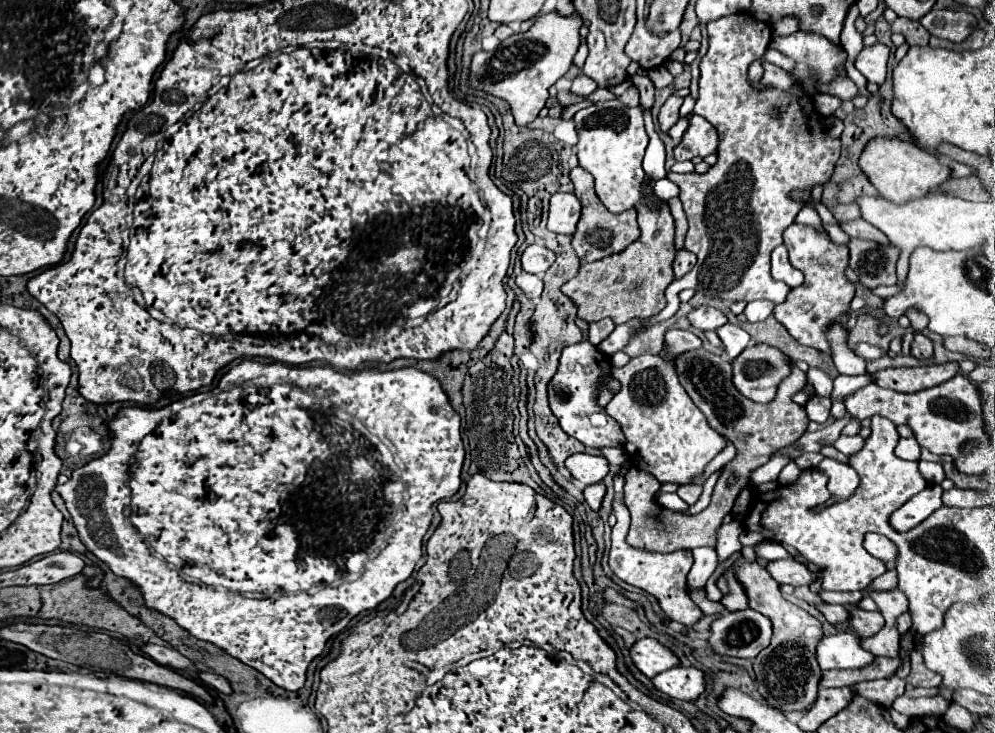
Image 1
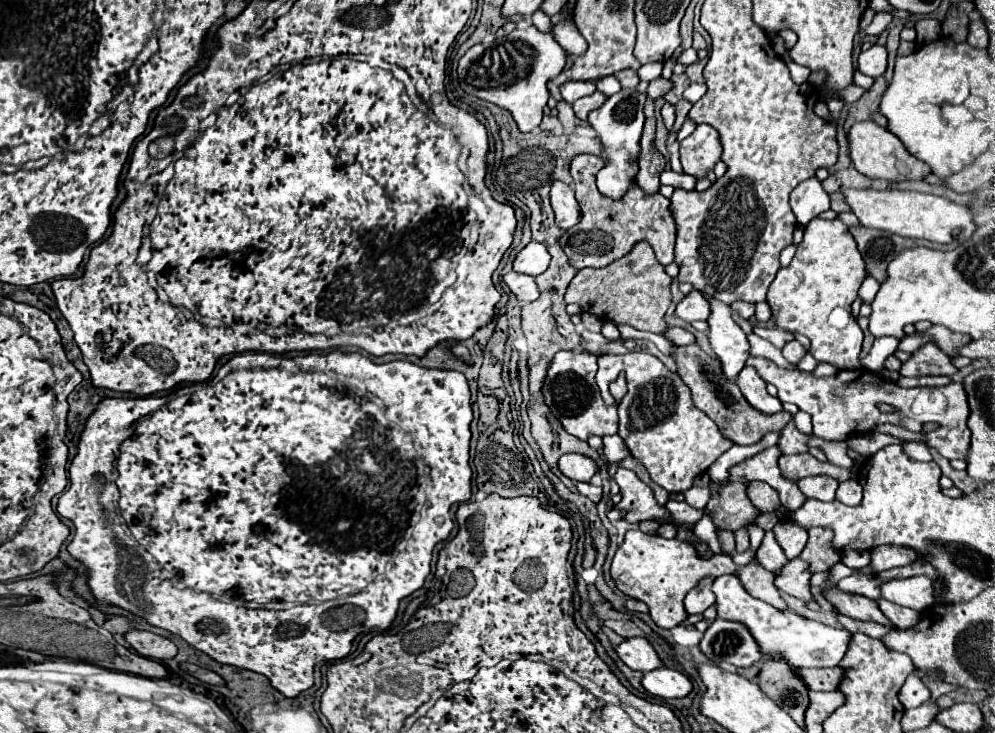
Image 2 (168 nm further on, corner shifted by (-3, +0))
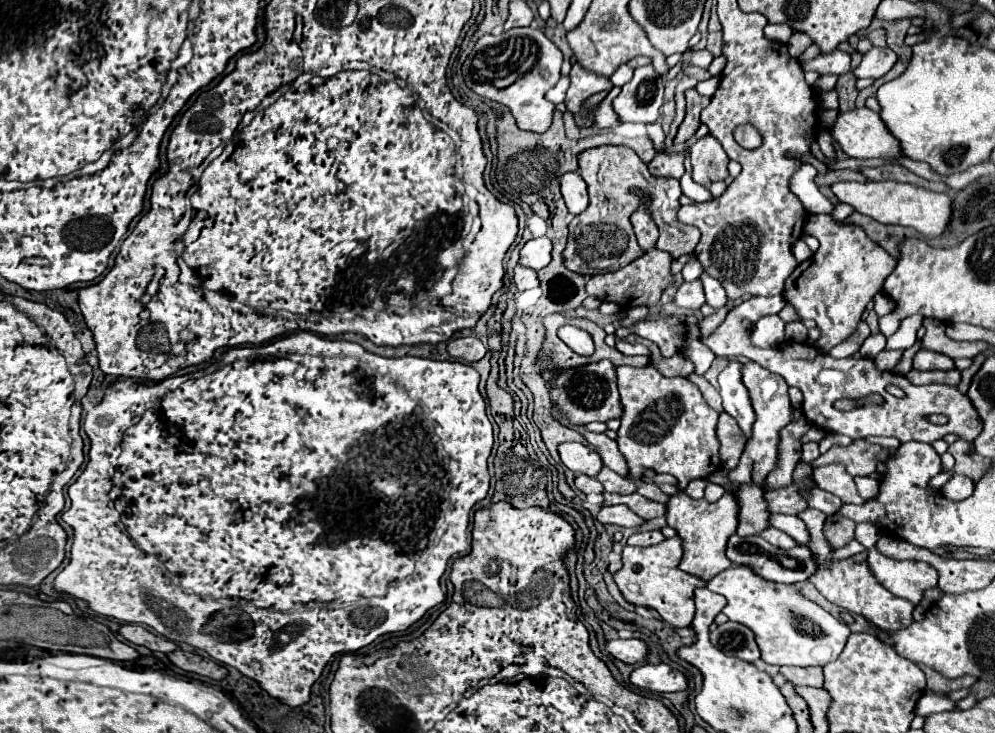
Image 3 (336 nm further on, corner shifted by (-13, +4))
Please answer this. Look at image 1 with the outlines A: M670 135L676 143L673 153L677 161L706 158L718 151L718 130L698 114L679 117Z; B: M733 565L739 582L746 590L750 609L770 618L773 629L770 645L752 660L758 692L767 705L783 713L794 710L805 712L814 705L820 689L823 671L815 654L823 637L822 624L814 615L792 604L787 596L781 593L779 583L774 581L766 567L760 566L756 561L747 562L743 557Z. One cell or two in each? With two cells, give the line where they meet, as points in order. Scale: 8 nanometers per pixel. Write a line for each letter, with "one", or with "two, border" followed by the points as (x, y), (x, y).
A: two, border (691, 115), (686, 129), (676, 144)
B: one

